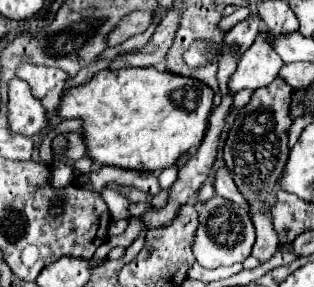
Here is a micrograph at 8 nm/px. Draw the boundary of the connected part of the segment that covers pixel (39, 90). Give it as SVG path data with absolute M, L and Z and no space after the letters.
M22 64L16 76L28 82L32 88L32 94L40 100L46 96L46 92L56 88L60 82L68 80L68 74L60 68L46 68L46 66L36 66L36 64Z

